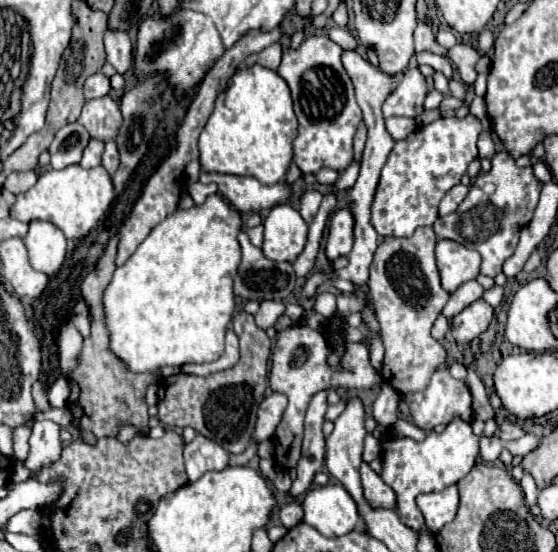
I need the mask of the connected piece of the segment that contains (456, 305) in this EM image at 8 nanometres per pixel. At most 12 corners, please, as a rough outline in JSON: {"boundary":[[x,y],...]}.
{"boundary":[[467,281],[451,293],[443,315],[453,319],[483,295],[477,281]]}

